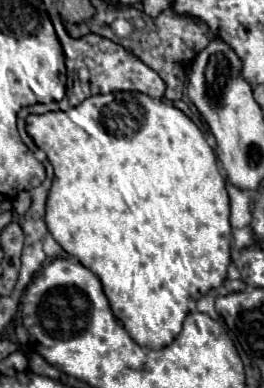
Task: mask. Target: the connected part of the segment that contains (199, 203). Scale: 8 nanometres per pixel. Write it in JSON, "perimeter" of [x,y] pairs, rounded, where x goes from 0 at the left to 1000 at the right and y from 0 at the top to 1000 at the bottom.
{"perimeter":[[[417,240],[371,242],[341,250],[364,255],[379,276],[379,317],[402,332],[402,348],[356,358],[333,348],[311,327],[265,312],[265,286],[231,284],[167,291],[167,296],[106,296],[98,302],[98,338],[121,353],[121,363],[174,394],[178,410],[205,436],[205,464],[174,518],[174,580],[212,626],[280,668],[295,668],[326,693],[371,709],[371,719],[394,735],[394,755],[417,776],[424,807],[439,822],[462,827],[485,863],[553,899],[614,899],[659,879],[659,869],[682,858],[705,807],[742,794],[754,768],[780,760],[795,745],[818,745],[856,719],[856,693],[871,683],[871,626],[879,626],[879,590],[871,590],[871,521],[856,497],[856,466],[833,451],[818,430],[818,399],[803,379],[780,369],[765,338],[652,265],[621,265],[606,255],[576,255],[545,240]]]}

